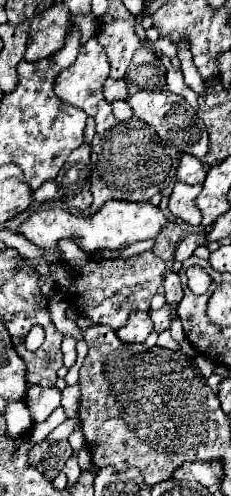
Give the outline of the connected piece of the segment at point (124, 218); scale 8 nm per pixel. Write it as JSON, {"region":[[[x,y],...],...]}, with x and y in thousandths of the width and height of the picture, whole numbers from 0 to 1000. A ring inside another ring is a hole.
{"region":[[[468,405],[398,438],[320,433],[277,421],[216,421],[216,425],[139,429],[139,438],[113,442],[78,458],[78,466],[147,494],[190,498],[208,510],[208,522],[225,522],[225,518],[260,514],[260,506],[242,502],[242,486],[268,478],[286,478],[286,482],[338,478],[346,502],[364,502],[372,510],[398,510],[398,506],[442,506],[442,502],[511,502],[528,494],[563,494],[563,490],[623,486],[623,482],[675,482],[719,450],[727,450],[727,442],[710,438],[710,429],[641,405],[606,405],[606,409]]]}

